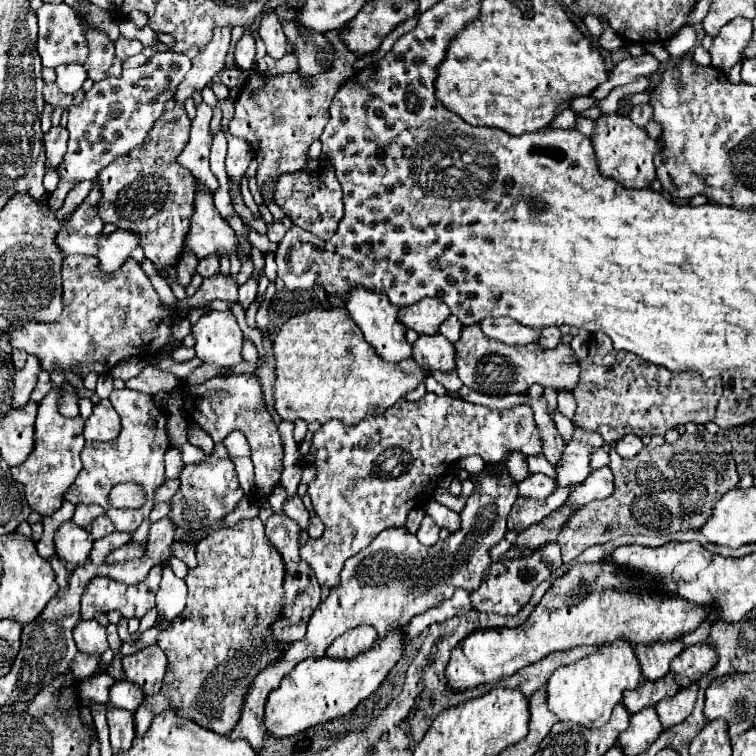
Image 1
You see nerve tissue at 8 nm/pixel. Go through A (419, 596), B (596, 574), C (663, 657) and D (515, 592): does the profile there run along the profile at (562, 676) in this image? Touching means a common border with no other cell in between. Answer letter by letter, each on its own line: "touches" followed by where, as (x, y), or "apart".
A: apart
B: touches (615, 641)
C: touches (637, 663)
D: apart

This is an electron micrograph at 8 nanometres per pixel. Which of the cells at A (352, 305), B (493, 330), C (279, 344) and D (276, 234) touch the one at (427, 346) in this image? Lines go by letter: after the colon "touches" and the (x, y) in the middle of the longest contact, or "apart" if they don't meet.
A: touches (411, 352)
B: apart
C: touches (419, 365)
D: apart

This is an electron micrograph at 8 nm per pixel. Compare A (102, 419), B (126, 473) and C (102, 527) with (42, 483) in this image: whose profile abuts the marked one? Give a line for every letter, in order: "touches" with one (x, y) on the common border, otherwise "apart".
A: touches (82, 431)
B: touches (79, 471)
C: apart

